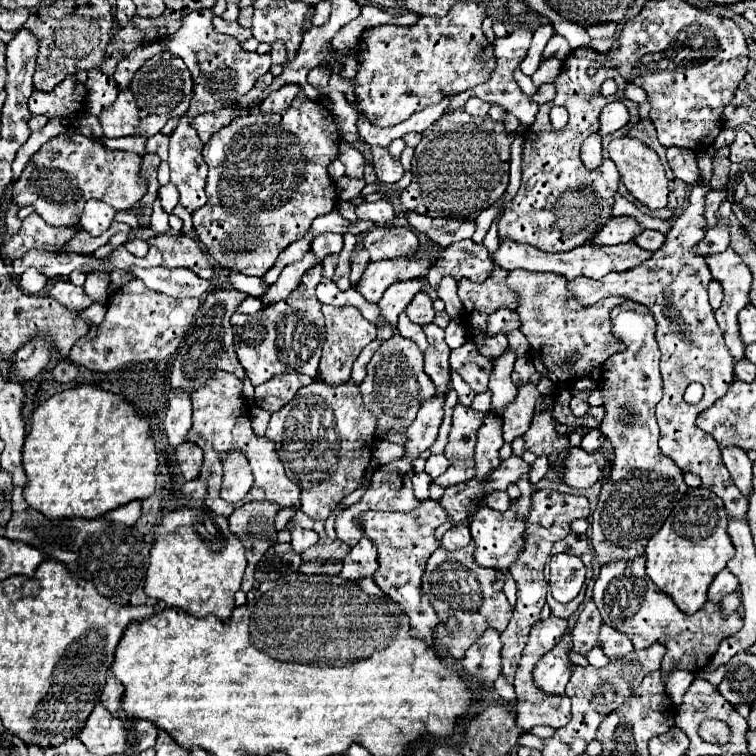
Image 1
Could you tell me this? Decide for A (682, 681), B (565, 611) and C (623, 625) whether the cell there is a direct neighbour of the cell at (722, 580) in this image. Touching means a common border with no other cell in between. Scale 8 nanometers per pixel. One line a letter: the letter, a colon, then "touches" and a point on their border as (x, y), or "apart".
A: apart
B: apart
C: touches (713, 602)

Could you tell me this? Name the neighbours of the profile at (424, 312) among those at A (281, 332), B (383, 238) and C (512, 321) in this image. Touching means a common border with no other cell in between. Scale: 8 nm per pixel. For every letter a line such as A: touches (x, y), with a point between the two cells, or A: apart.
A: apart
B: apart
C: apart

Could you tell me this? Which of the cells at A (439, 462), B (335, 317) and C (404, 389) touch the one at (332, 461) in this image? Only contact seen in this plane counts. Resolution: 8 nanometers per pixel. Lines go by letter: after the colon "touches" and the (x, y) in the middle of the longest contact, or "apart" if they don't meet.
A: apart
B: touches (332, 383)
C: touches (369, 411)

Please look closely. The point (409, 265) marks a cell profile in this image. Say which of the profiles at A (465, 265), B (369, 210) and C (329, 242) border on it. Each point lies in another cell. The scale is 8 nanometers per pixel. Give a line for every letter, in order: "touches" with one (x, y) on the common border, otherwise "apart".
A: touches (434, 261)
B: apart
C: apart

